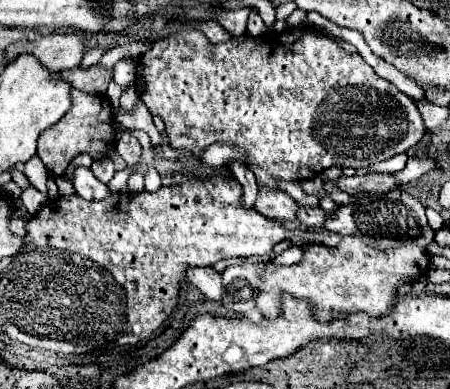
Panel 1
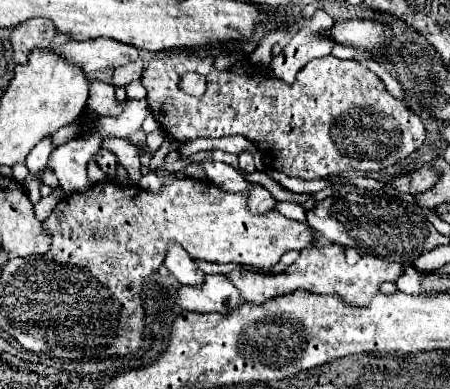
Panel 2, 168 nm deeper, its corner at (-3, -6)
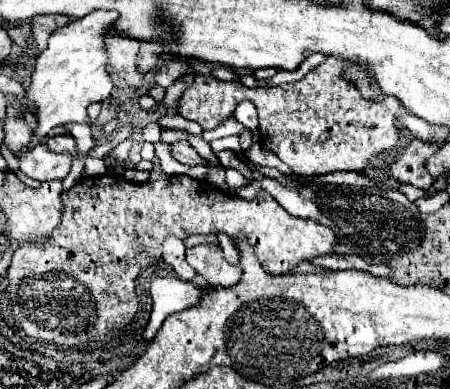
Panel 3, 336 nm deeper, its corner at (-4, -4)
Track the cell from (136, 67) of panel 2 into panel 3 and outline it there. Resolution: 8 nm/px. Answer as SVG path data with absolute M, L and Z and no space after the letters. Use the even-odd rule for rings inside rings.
M142 43L140 45L140 53L136 57L136 65L138 65L138 71L144 75L148 73L150 69L156 67L158 63L158 57L164 53L164 47L160 47L158 43Z

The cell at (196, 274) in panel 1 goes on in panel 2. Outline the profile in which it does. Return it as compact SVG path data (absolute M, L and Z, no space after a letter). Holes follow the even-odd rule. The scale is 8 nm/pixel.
M175 241L167 245L167 255L165 255L165 267L175 275L175 279L181 285L201 285L205 281L205 273L197 269L197 265L189 259L189 253Z

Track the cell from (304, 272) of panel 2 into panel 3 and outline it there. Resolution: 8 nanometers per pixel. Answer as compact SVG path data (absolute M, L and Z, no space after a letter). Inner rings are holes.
M212 245L186 249L186 261L196 269L198 277L214 287L234 287L242 277L242 269L226 263L222 251Z

